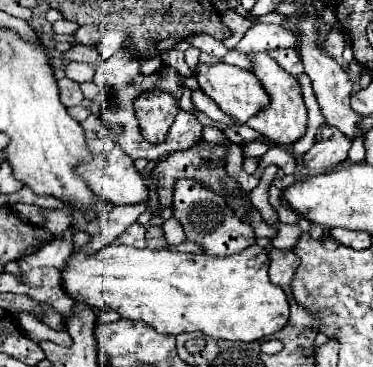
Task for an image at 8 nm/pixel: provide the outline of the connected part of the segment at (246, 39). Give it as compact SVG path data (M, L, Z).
M254 24L246 30L242 40L234 46L236 52L266 52L272 48L294 48L296 46L296 34L288 28L276 26L276 24Z

